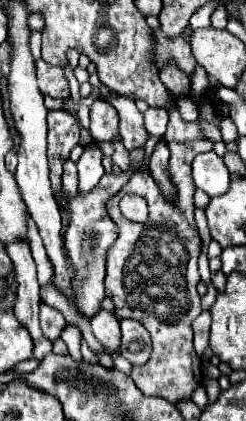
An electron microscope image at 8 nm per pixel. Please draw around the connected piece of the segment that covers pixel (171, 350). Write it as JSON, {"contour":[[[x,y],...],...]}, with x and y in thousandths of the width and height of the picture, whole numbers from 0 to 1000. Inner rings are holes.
{"contour":[[[817,330],[776,340],[687,340],[687,354],[687,411],[711,444],[703,473],[679,473],[646,435],[606,425],[606,406],[549,406],[492,454],[435,482],[435,501],[484,539],[484,563],[435,610],[435,701],[459,710],[467,748],[484,758],[557,758],[614,791],[622,843],[589,867],[541,872],[533,900],[589,938],[728,957],[744,948],[776,948],[825,900],[817,853],[793,838],[776,781],[776,767],[817,743],[817,705],[793,686],[809,667],[801,615],[817,601],[817,563],[793,530],[793,435],[776,420],[776,387],[809,363],[858,359],[866,335]],[[508,458],[549,458],[598,473],[598,530],[541,530],[492,511],[484,473]]]}

